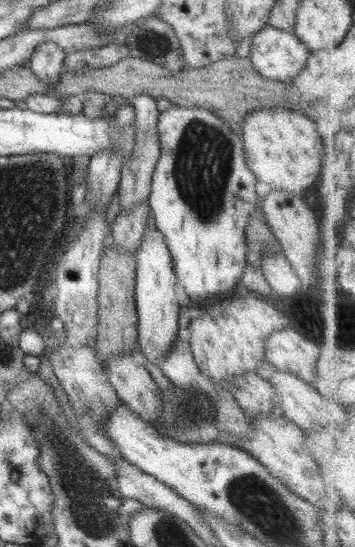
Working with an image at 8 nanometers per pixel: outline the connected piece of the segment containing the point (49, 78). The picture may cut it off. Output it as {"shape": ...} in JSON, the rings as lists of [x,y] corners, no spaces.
{"shape":[[[44,42],[29,59],[30,69],[43,84],[54,84],[64,70],[66,52],[54,42]]]}

